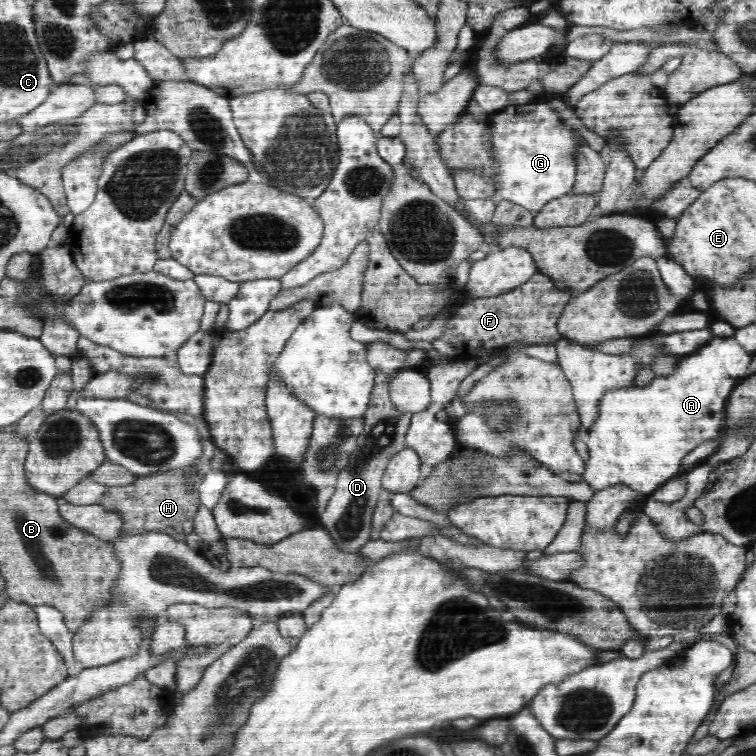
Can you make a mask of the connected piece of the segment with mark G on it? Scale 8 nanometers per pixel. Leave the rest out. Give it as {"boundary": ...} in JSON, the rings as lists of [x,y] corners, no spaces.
{"boundary":[[[538,98],[531,100],[529,104],[510,104],[490,115],[488,132],[491,133],[491,138],[488,139],[488,157],[492,162],[493,183],[499,199],[515,202],[535,214],[540,212],[550,200],[572,193],[577,176],[575,151],[579,139],[576,135],[577,131],[571,129],[564,120],[559,118],[551,106]]]}

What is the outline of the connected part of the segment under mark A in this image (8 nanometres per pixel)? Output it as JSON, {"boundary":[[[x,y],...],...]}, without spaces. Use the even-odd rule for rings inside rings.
{"boundary":[[[712,337],[706,345],[698,349],[696,352],[680,358],[676,364],[676,368],[668,376],[655,375],[654,380],[651,383],[643,387],[615,387],[606,390],[599,399],[599,411],[598,416],[592,423],[589,430],[589,437],[587,440],[587,446],[589,450],[588,460],[585,462],[585,471],[582,476],[587,483],[597,492],[603,488],[614,486],[615,484],[624,484],[634,491],[638,491],[643,497],[650,496],[660,485],[663,485],[667,480],[672,477],[681,476],[681,466],[684,464],[684,458],[691,450],[696,447],[700,447],[704,442],[716,438],[720,434],[720,430],[723,426],[726,401],[729,400],[730,392],[737,379],[744,378],[746,370],[750,368],[752,363],[752,351],[753,349],[745,346],[740,346],[740,343],[732,337]]]}

